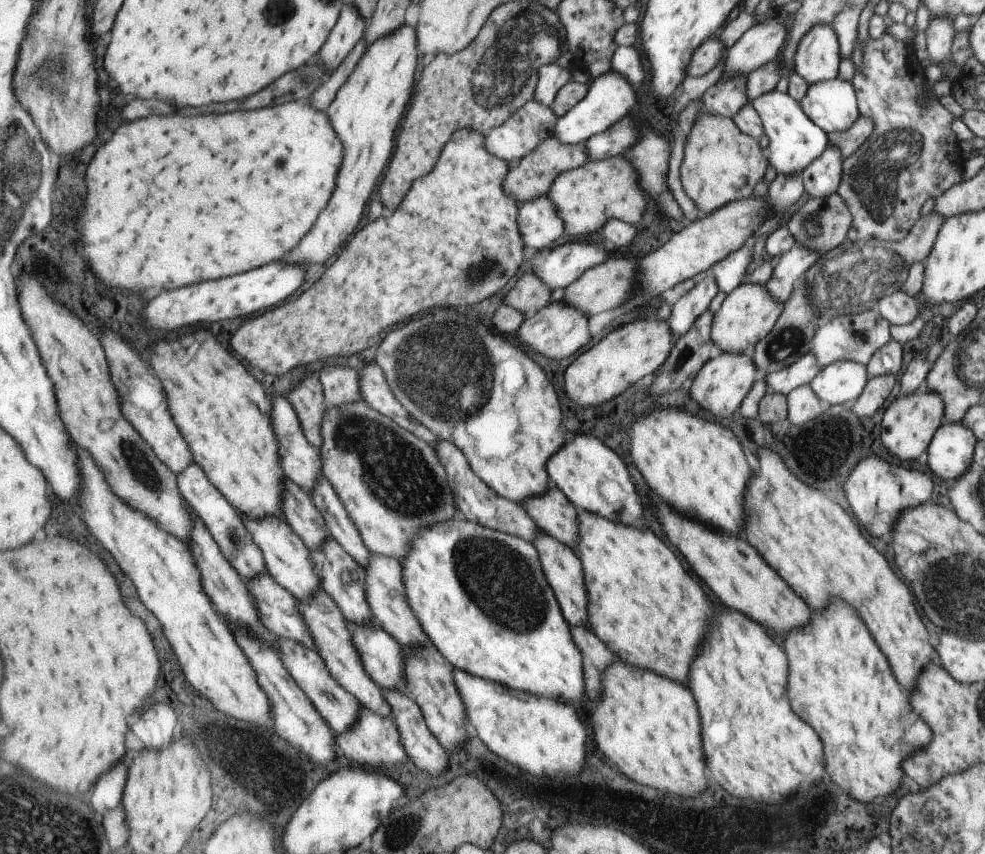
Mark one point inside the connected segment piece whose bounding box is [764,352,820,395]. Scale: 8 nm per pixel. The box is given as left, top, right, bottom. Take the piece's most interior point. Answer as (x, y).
(801, 372)

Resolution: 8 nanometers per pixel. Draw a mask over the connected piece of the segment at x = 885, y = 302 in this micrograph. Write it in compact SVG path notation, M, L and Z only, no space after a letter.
M894 291L879 299L874 307L889 324L909 324L915 316L920 315L917 300L905 291Z

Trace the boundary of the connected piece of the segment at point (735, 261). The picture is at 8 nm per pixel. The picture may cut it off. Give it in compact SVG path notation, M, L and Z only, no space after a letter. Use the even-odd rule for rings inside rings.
M742 246L741 250L733 251L732 255L728 255L711 267L710 271L714 276L718 292L729 294L739 284L739 277L745 274L751 258L752 248Z

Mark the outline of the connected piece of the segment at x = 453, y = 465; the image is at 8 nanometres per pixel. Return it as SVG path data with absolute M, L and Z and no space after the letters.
M441 439L435 446L440 461L448 474L448 483L452 488L459 514L465 519L481 523L483 526L521 537L527 542L533 542L543 531L537 526L536 520L528 513L523 504L502 497L493 487L490 487L472 469L464 451L454 442Z

